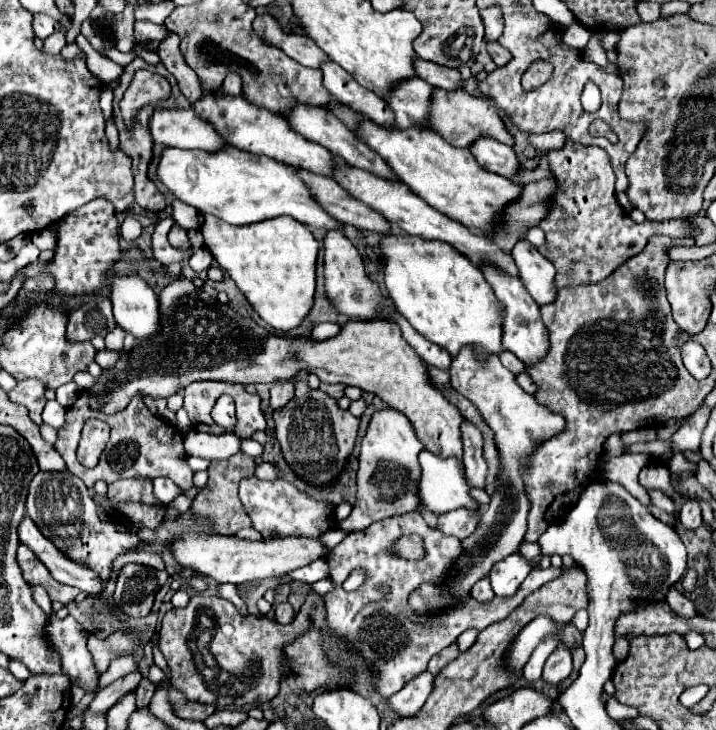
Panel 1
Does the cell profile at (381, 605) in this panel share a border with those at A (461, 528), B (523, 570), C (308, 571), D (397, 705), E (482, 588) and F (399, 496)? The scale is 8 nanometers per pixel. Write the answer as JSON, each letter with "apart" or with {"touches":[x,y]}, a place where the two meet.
{"A":{"touches":[447,534]},"B":{"touches":[517,588]},"C":{"touches":[328,566]},"D":{"touches":[405,684]},"E":{"touches":[481,601]},"F":{"touches":[382,519]}}

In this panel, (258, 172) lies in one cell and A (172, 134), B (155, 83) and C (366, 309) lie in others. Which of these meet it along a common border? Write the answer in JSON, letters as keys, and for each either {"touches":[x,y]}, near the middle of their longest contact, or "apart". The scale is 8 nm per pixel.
{"A":{"touches":[197,148]},"B":"apart","C":{"touches":[333,228]}}

